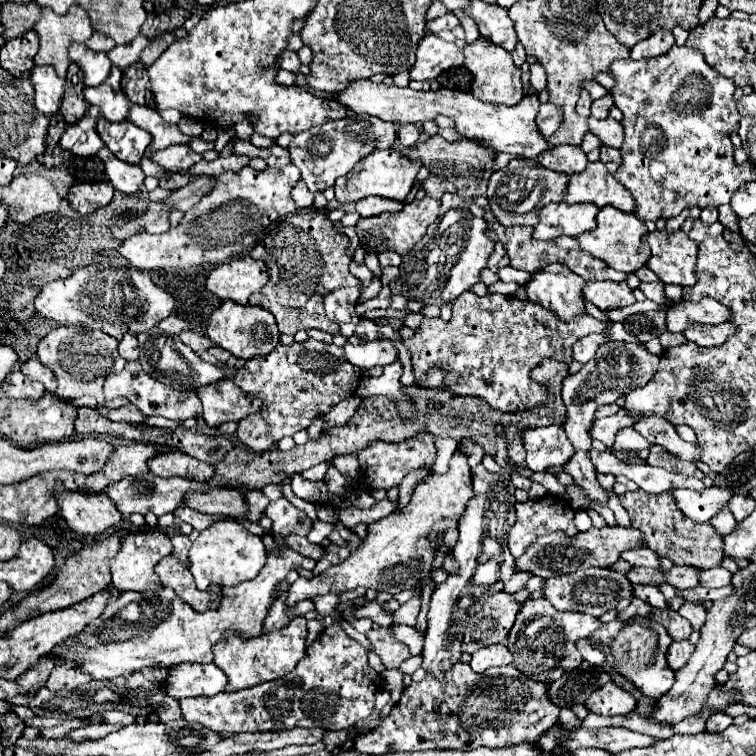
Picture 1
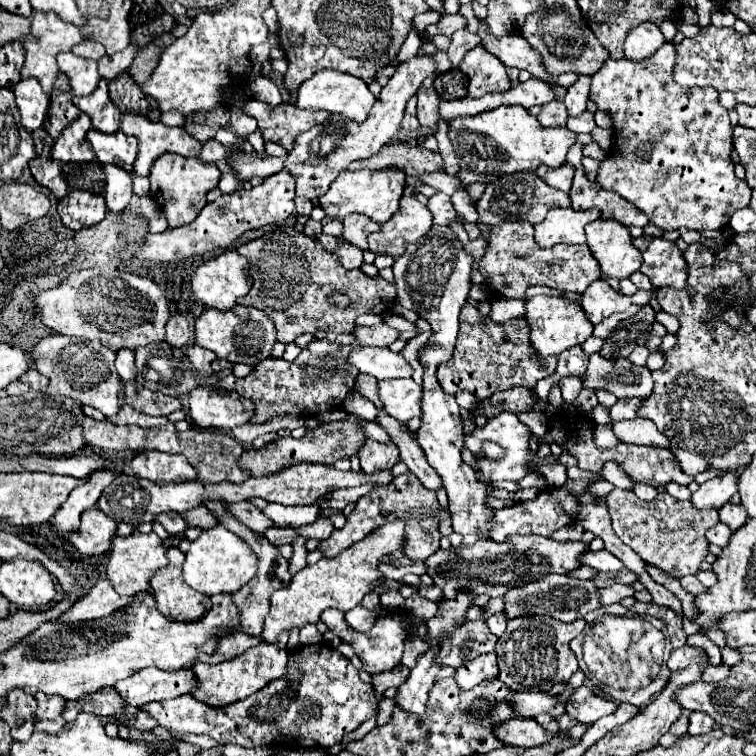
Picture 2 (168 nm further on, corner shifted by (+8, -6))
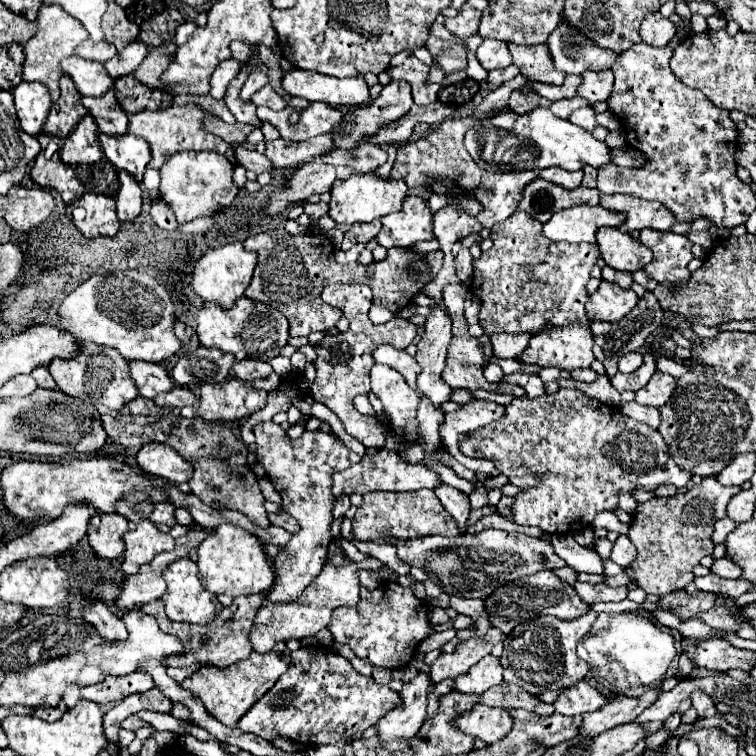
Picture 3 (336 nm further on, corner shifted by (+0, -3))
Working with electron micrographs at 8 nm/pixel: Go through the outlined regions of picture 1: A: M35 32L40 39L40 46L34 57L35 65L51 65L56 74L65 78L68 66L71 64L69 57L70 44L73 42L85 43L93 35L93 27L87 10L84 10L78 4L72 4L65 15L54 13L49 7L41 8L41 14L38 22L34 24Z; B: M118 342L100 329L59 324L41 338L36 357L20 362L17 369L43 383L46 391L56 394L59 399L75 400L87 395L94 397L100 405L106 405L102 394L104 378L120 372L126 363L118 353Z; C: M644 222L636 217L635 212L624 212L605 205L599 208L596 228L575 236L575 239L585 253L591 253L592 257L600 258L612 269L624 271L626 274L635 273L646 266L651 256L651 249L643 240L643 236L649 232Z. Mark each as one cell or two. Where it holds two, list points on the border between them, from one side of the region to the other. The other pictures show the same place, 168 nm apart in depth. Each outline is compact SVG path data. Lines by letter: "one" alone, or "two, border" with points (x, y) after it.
A: one
B: two, border (36, 356), (53, 373), (56, 380), (55, 393)
C: one

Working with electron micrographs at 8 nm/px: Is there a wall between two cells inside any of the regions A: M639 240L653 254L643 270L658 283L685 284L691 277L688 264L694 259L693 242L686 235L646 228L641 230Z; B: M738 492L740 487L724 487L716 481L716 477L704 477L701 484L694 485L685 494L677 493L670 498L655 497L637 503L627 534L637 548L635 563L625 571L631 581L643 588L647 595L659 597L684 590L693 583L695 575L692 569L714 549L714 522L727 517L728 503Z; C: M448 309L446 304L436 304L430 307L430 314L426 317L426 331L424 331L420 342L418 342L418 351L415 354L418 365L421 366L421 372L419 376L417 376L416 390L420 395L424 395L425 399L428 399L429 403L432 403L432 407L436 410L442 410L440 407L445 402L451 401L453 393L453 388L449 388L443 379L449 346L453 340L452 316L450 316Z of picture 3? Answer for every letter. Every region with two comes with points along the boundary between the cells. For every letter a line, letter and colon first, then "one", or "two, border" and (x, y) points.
A: one
B: one
C: one

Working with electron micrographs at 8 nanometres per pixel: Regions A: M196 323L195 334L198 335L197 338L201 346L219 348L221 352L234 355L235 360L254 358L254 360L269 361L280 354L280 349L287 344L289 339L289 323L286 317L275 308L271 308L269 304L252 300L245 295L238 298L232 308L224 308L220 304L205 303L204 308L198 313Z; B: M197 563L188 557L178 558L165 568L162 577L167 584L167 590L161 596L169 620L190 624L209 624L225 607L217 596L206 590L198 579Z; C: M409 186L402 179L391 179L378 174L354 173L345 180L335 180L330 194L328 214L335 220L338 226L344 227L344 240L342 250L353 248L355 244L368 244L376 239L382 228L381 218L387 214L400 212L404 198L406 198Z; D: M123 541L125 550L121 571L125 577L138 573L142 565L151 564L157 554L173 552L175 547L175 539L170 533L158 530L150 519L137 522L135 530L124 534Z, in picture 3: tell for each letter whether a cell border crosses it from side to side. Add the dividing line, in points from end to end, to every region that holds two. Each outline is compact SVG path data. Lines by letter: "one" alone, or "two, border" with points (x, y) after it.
A: one
B: one
C: two, border (380, 219), (376, 218), (367, 222), (357, 222), (343, 226)
D: one

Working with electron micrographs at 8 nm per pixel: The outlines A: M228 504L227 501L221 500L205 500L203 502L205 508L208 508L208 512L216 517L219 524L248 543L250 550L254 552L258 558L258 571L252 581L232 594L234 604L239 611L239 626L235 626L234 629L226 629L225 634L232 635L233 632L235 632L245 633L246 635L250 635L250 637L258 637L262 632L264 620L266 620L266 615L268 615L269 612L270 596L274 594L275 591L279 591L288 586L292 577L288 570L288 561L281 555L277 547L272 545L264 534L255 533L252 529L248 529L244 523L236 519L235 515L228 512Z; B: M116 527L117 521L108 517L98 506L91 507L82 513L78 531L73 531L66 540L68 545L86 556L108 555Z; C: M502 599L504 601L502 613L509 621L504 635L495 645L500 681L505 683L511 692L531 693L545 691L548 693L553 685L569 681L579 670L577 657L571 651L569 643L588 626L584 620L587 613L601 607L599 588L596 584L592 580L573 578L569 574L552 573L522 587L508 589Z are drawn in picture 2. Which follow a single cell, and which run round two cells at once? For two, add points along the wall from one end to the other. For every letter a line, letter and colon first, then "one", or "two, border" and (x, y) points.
A: one
B: one
C: two, border (583, 618), (563, 622), (547, 614), (534, 614), (509, 620)

